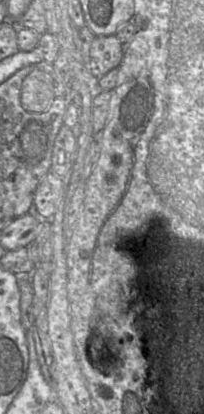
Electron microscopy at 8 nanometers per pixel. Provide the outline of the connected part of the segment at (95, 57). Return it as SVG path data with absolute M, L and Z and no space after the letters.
M115 35L96 36L90 47L89 71L99 79L111 70L117 69L123 55L124 45Z

